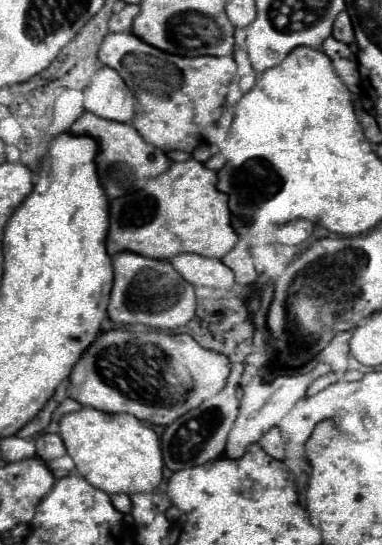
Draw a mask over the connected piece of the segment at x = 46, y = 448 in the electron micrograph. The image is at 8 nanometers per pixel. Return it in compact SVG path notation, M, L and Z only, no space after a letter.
M41 433L35 439L35 447L37 447L37 459L41 459L43 463L49 463L53 459L59 459L65 455L65 445L61 441L59 435L53 433Z

